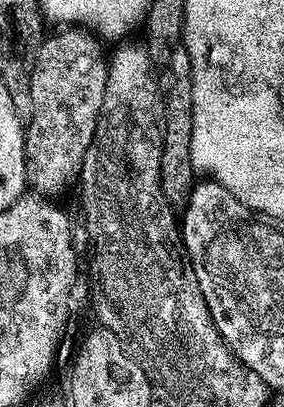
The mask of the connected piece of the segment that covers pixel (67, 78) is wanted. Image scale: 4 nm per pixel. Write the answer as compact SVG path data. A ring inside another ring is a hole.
M70 23L65 27L58 27L54 34L43 36L37 42L36 48L32 53L32 64L30 67L30 90L32 91L32 119L25 126L24 132L26 135L26 180L32 186L33 192L38 195L54 195L62 190L68 183L72 182L79 176L82 160L88 151L88 147L92 143L92 139L96 135L96 123L98 116L102 110L104 103L104 91L106 90L106 80L110 74L110 67L108 64L107 50L102 50L103 42L90 29L86 27L79 27L77 24Z

